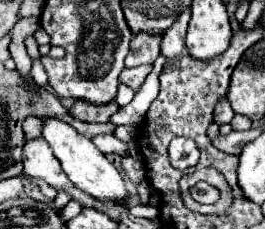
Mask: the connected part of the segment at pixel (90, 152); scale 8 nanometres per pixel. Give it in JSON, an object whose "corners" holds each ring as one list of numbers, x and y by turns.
{"corners":[[43,116,41,126,43,126,43,138,51,146,55,158,63,166,63,172,71,178,71,182,75,186,79,186,81,190,85,190,87,194,91,194,95,198,103,198,103,200,109,198,109,200,119,200,119,202,127,200,129,194,125,190,125,182,123,182,119,170,103,156,103,152,99,152,99,148,87,136,79,134,73,126,69,126,67,122,63,122,57,116]]}

